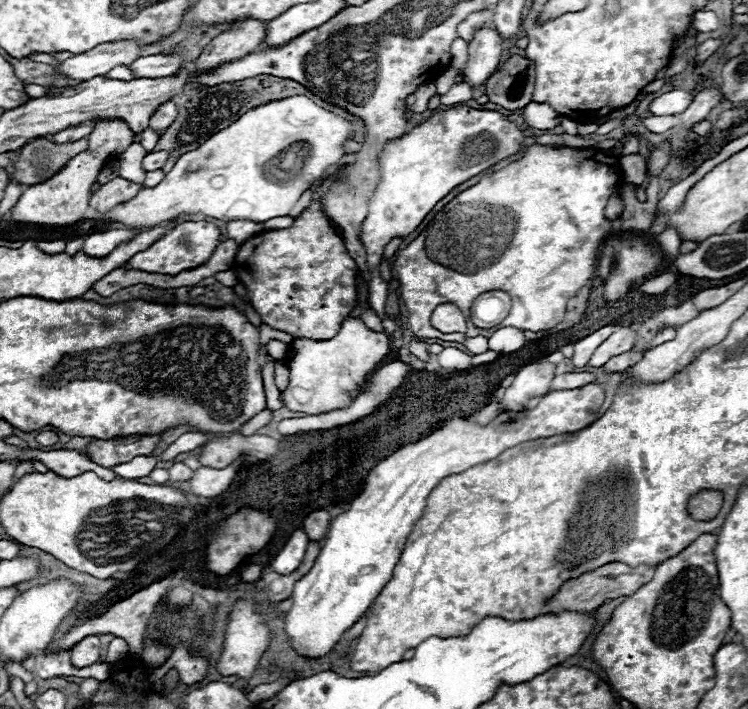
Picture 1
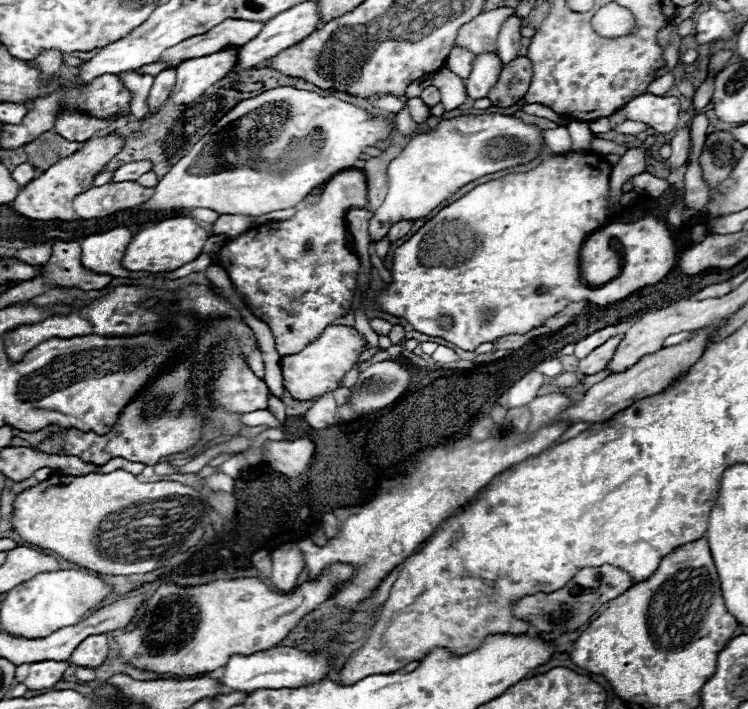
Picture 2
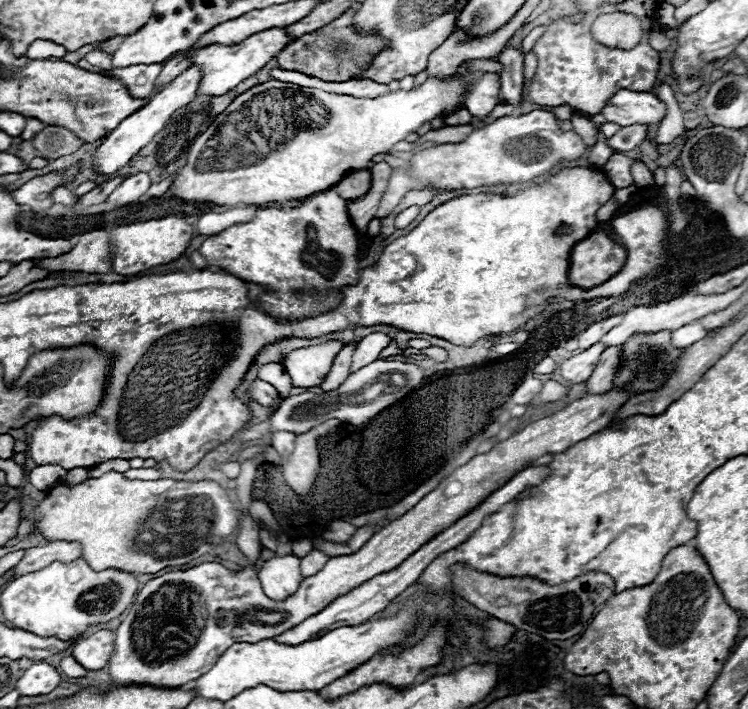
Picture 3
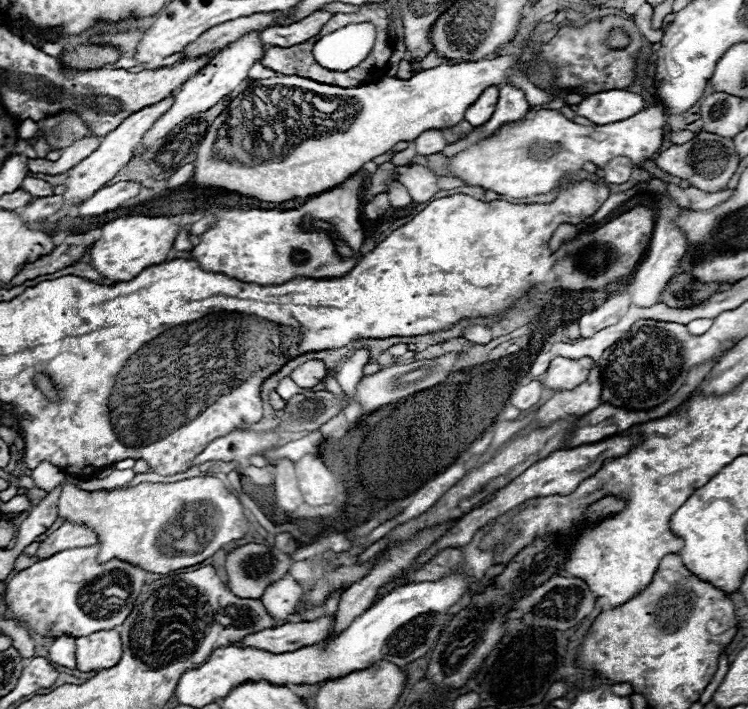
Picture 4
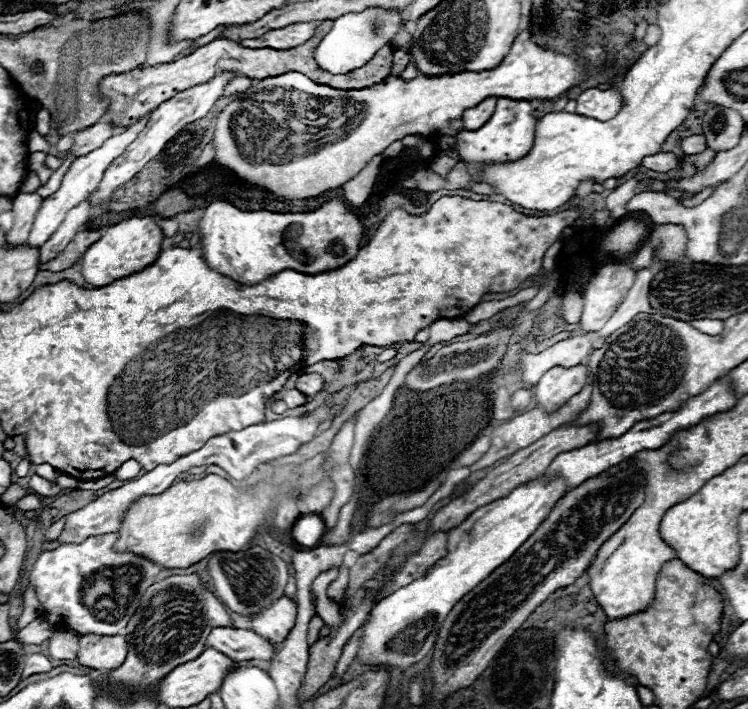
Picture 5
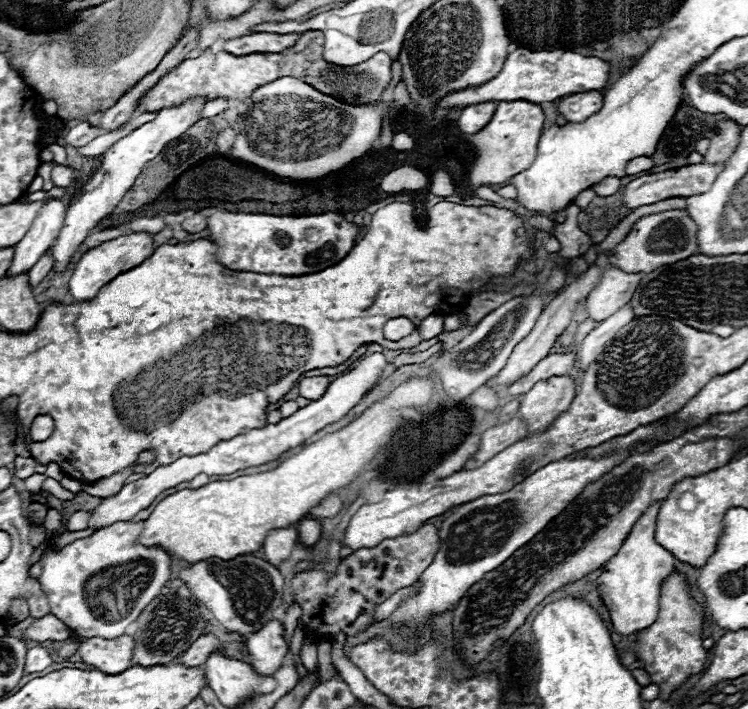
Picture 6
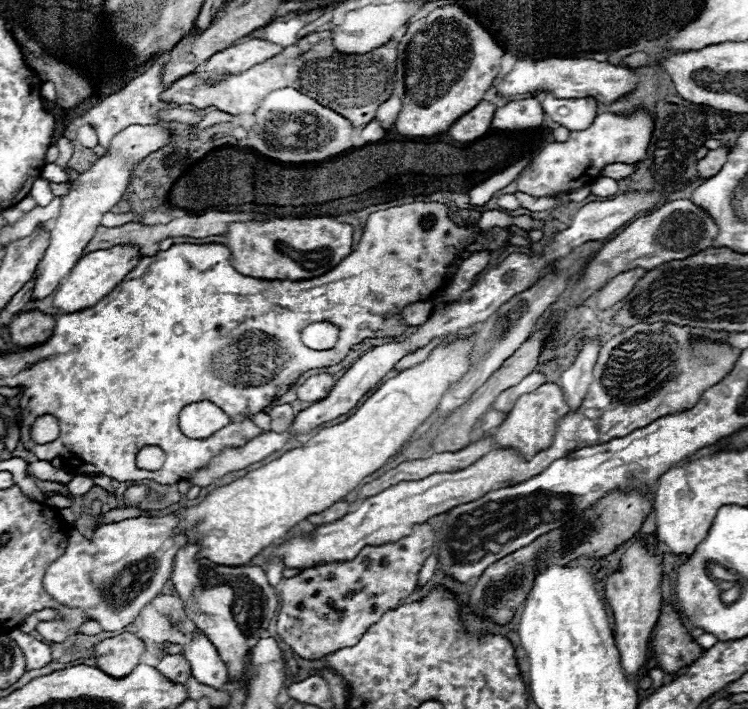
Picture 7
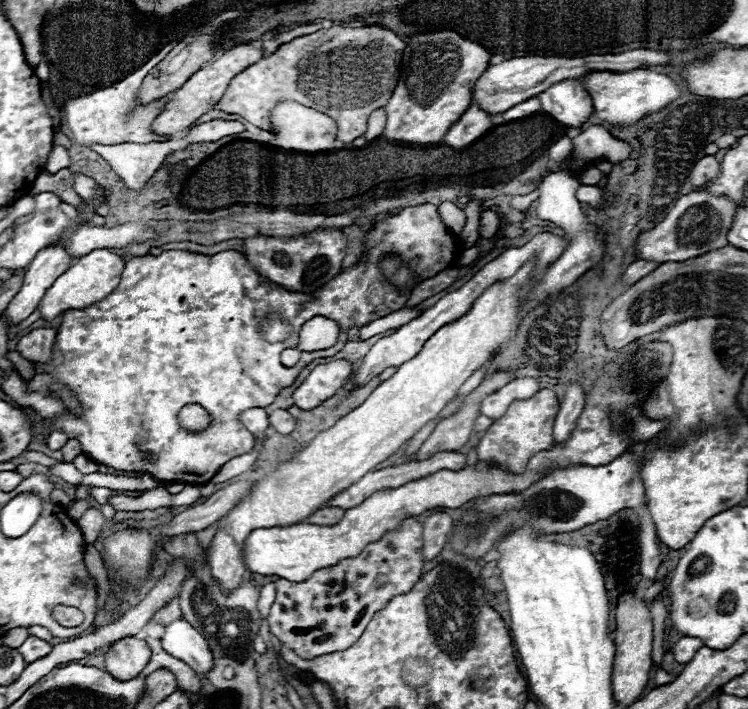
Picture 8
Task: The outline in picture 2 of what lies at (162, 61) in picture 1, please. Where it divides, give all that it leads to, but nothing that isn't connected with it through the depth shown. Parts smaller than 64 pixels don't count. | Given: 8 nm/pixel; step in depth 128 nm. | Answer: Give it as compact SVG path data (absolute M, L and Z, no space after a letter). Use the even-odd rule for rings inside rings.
M228 18L218 26L214 26L212 30L208 30L206 34L184 40L172 50L166 50L160 60L172 60L174 64L170 68L176 68L182 60L212 54L216 50L224 50L224 46L242 46L248 40L256 38L256 34L260 34L262 28L264 28L264 22Z

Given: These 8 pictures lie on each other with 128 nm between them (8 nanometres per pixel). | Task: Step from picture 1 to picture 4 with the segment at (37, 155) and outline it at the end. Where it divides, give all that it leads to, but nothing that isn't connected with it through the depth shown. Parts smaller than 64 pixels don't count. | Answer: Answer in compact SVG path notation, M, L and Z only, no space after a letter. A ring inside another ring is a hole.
M60 112L42 120L42 136L52 148L66 148L76 138L82 138L86 134L90 134L88 124L84 124L82 118L74 112Z

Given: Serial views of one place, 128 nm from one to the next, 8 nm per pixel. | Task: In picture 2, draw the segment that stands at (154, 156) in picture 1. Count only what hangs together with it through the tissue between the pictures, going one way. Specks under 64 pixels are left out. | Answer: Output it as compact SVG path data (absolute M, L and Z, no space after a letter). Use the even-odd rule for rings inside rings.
M148 160L124 164L124 166L120 166L120 168L114 172L114 176L112 176L110 182L128 182L128 180L136 180L136 178L140 178L140 174L148 172L150 168L152 168L152 162L148 162Z

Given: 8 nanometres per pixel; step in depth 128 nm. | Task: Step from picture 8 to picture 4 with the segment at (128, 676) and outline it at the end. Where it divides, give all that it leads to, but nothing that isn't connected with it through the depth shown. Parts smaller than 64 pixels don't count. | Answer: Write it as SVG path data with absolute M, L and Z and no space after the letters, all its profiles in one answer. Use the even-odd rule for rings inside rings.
M102 630L76 638L76 668L80 672L116 666L122 658L122 642L116 630Z

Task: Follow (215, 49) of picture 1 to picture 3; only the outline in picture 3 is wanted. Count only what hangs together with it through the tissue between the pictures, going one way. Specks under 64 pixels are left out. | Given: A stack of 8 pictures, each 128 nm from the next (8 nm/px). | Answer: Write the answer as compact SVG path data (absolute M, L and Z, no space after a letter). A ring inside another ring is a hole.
M192 66L192 68L184 70L180 76L176 76L168 86L164 86L164 90L158 92L144 108L136 110L124 122L120 122L120 126L116 130L112 130L106 136L106 140L102 142L102 146L96 150L96 154L92 158L94 172L98 172L100 176L112 176L122 166L126 166L164 128L164 122L172 116L174 110L178 110L180 106L186 106L188 102L192 102L196 98L198 82L200 82L200 70L196 66Z

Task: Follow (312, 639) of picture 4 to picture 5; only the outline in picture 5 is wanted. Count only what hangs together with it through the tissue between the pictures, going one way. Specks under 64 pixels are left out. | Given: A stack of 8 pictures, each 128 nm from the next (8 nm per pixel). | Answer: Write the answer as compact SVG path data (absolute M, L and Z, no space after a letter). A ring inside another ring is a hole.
M214 628L212 634L208 634L204 648L220 650L222 654L228 654L228 658L236 658L236 662L268 662L276 652L276 646L252 630L238 628Z

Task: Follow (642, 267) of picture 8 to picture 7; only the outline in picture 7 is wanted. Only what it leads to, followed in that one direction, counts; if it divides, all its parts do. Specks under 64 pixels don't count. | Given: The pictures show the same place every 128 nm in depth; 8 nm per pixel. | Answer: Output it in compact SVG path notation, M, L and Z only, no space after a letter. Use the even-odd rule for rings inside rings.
M632 268L632 270L628 270L628 272L618 274L616 278L612 278L612 280L598 292L598 308L606 310L606 308L610 308L612 304L616 304L618 300L624 300L624 298L632 292L634 284L636 284L644 274L646 274L644 268Z

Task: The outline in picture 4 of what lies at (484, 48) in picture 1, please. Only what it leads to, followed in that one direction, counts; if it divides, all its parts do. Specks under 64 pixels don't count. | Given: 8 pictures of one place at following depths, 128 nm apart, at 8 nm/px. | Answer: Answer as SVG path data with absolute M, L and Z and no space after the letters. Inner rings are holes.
M496 86L486 88L486 90L480 94L480 98L466 110L464 120L470 122L474 128L476 128L476 126L482 126L482 124L488 122L488 118L494 114L496 102L498 102L498 88L496 88Z

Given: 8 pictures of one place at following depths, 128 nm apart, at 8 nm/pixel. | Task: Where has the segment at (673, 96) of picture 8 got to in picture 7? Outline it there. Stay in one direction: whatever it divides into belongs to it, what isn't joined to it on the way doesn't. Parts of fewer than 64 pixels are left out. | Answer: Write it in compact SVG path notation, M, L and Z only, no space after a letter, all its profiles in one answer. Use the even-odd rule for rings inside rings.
M552 58L534 64L530 60L520 60L508 72L508 76L498 84L498 92L502 96L514 96L514 94L526 94L534 90L546 90L546 92L554 92L558 98L592 96L598 100L598 104L612 104L622 96L634 92L638 82L640 76L634 70L614 66L610 62L596 62L588 58Z

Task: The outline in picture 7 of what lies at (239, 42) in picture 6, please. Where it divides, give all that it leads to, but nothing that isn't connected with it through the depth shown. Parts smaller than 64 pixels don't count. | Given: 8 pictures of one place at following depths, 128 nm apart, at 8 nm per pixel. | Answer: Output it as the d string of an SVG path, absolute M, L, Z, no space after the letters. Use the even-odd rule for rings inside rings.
M250 40L250 42L236 42L230 48L216 52L210 56L198 70L200 78L208 82L220 82L228 74L240 74L254 64L260 64L272 56L282 52L282 46L270 44L264 40Z

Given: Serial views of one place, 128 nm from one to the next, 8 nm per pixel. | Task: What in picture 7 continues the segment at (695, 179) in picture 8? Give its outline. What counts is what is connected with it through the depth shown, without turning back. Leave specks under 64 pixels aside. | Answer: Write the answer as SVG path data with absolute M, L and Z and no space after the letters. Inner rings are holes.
M720 146L720 148L716 148L716 150L710 150L702 160L698 160L696 170L698 170L700 178L706 180L706 178L710 178L712 174L718 174L720 168L724 166L724 162L726 162L726 156L728 156L728 148Z

